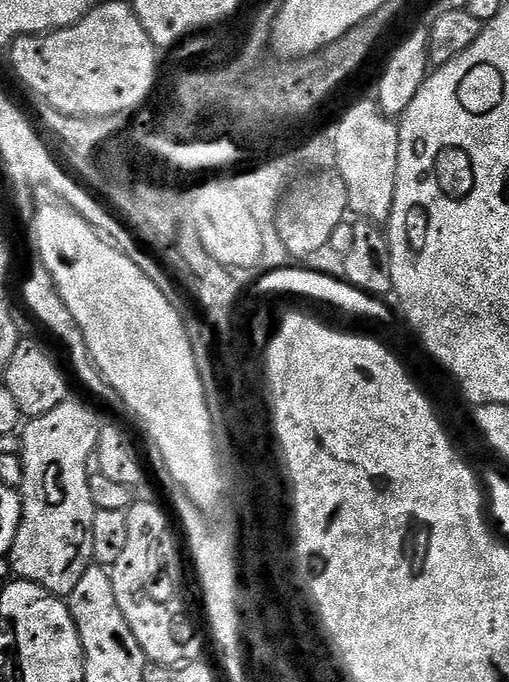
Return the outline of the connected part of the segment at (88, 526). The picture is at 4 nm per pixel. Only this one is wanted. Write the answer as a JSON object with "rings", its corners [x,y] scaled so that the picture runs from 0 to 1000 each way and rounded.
{"rings":[[[136,584],[90,607],[61,611],[37,635],[41,639],[35,667],[43,677],[43,713],[35,717],[39,770],[12,818],[24,826],[26,846],[67,853],[104,874],[136,874],[145,859],[153,859],[161,842],[169,842],[169,836],[183,826],[185,754],[191,746],[185,742],[185,730],[177,730],[169,676],[177,663],[189,660],[198,626],[200,616],[169,594],[155,592],[147,584]]]}

